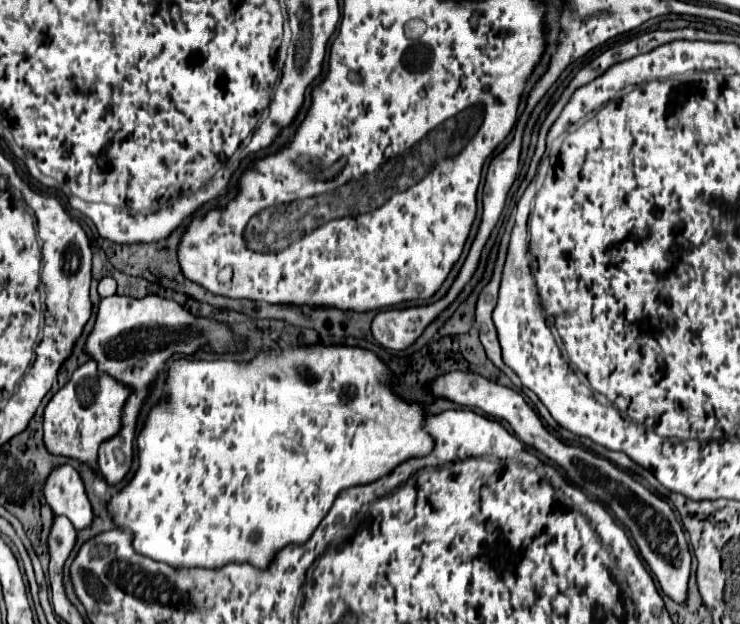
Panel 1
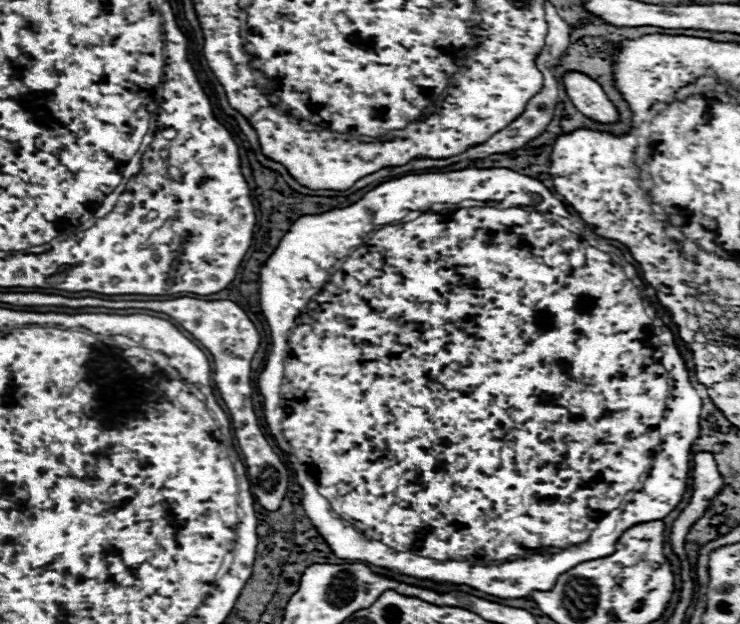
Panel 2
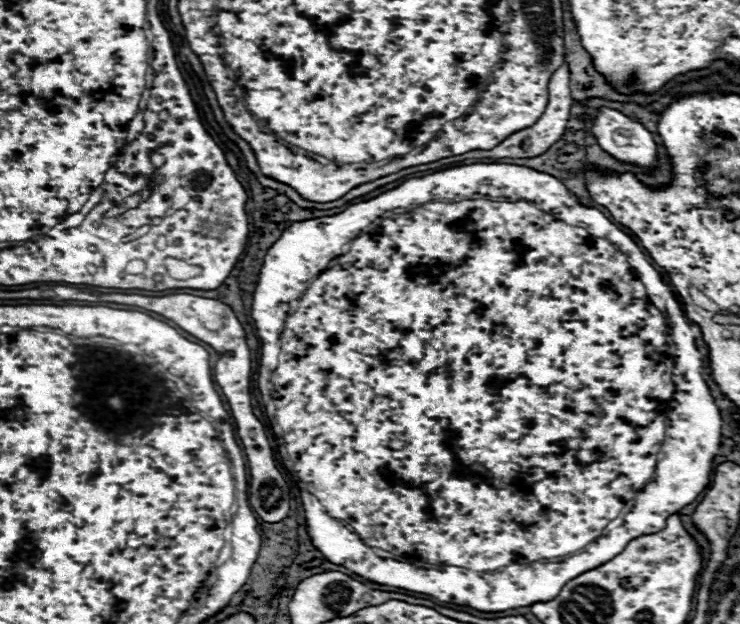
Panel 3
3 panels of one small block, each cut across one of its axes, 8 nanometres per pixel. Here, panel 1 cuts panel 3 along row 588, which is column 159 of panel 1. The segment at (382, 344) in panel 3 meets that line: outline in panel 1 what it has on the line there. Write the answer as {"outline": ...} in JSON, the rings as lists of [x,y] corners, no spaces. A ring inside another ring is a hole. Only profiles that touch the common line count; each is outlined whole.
{"outline":[[[300,346],[300,348],[286,348],[284,352],[266,352],[258,354],[256,360],[248,364],[238,364],[232,360],[180,360],[170,366],[168,378],[168,398],[158,404],[144,428],[138,436],[138,460],[140,468],[132,482],[112,496],[110,512],[114,514],[116,526],[134,532],[134,550],[144,554],[152,560],[166,562],[186,568],[220,568],[228,562],[250,562],[256,568],[266,568],[274,558],[278,548],[286,546],[288,542],[306,542],[312,532],[318,528],[322,518],[332,508],[336,496],[352,486],[370,484],[384,478],[394,466],[402,460],[424,456],[432,450],[432,440],[422,432],[424,410],[420,404],[406,404],[394,392],[388,390],[386,380],[390,378],[390,370],[386,364],[368,350],[350,348],[350,346]]]}

